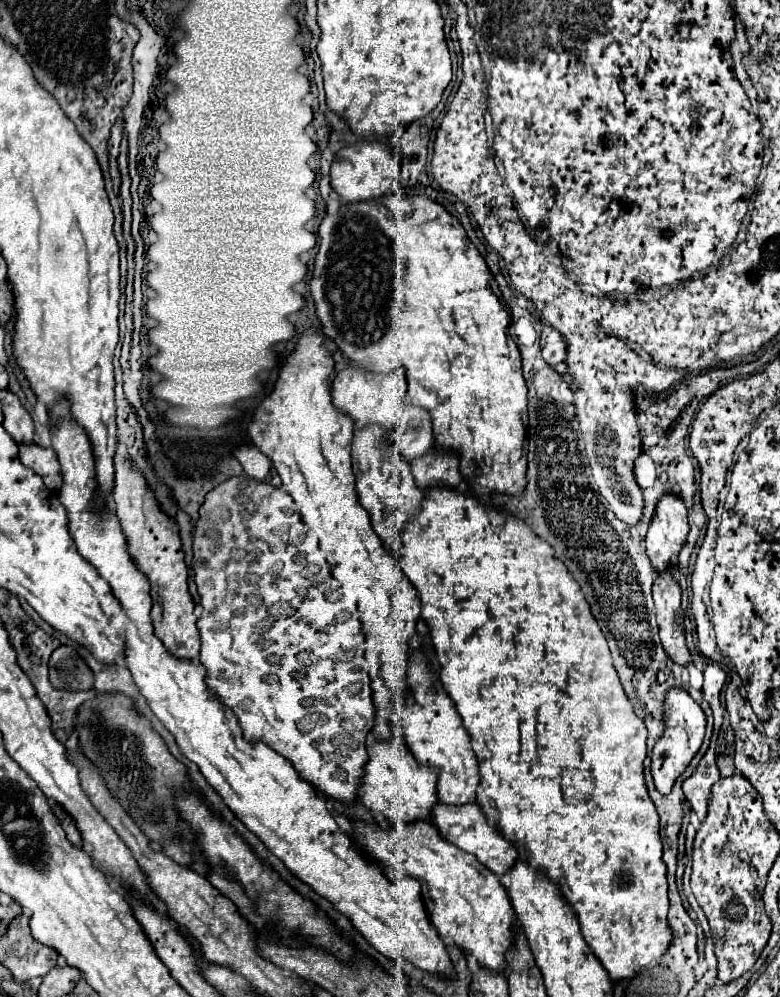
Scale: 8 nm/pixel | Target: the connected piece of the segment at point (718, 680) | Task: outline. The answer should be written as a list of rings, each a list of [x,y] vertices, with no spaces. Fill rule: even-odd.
[[[709,662],[703,670],[705,674],[705,682],[703,682],[703,696],[707,698],[709,706],[713,708],[713,712],[721,712],[721,704],[719,704],[719,694],[721,694],[721,688],[723,684],[727,682],[727,674],[725,670],[715,664],[715,662]]]

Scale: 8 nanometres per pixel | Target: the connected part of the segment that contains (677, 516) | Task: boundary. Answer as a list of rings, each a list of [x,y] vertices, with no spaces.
[[[663,492],[645,538],[649,560],[657,572],[663,572],[679,556],[687,532],[689,522],[685,500],[673,492]]]

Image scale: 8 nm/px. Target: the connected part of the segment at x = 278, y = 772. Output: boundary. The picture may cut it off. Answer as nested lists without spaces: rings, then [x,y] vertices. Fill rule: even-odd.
[[[67,404],[55,406],[53,414],[61,418],[57,430],[51,430],[51,438],[63,474],[59,500],[67,508],[69,532],[79,554],[93,564],[101,578],[113,588],[115,598],[119,598],[129,618],[125,626],[125,664],[131,670],[139,692],[147,698],[153,714],[175,736],[181,752],[199,766],[207,784],[215,788],[229,810],[253,834],[257,834],[299,880],[309,884],[319,896],[327,898],[341,914],[345,914],[377,952],[393,958],[394,963],[407,960],[415,968],[433,976],[455,980],[455,968],[447,946],[429,924],[421,884],[415,878],[401,878],[397,884],[387,880],[381,866],[353,846],[351,836],[337,826],[325,800],[321,800],[317,792],[297,776],[289,760],[261,742],[251,746],[243,740],[235,714],[211,696],[203,680],[205,668],[199,662],[185,662],[171,656],[163,642],[153,634],[149,616],[149,582],[139,574],[135,562],[127,554],[119,518],[113,508],[105,514],[93,512],[95,464],[91,444],[83,430],[69,420]]]

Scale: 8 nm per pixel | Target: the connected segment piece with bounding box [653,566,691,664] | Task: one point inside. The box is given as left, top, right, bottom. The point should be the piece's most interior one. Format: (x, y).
(666, 592)

